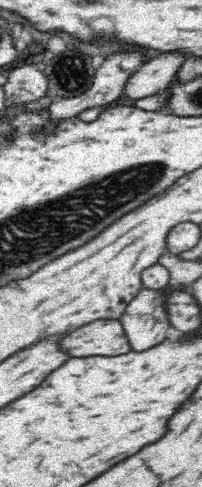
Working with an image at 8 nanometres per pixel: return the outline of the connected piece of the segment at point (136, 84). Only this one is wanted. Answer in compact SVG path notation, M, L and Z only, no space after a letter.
M160 54L131 74L124 86L124 94L135 101L161 92L171 84L182 62L184 58L178 54Z

